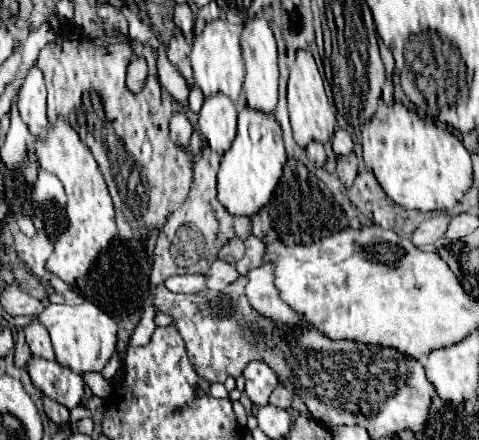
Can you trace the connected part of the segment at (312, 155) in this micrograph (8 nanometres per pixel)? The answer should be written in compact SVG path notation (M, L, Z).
M320 142L308 144L308 146L306 146L306 154L308 154L308 160L310 160L316 168L322 168L322 166L326 164L326 160L328 160L326 150L324 150L324 144L320 144Z

